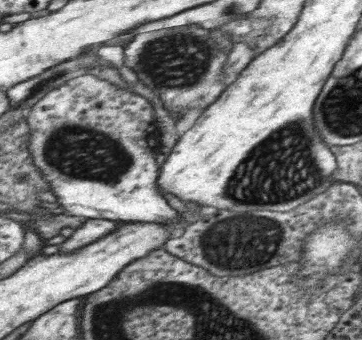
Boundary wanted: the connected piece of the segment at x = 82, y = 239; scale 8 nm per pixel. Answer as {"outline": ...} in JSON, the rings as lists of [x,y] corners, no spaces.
{"outline":[[[104,219],[86,220],[82,222],[82,225],[74,229],[71,236],[64,239],[57,253],[64,255],[64,253],[71,253],[72,251],[76,251],[76,249],[82,249],[82,247],[86,247],[90,243],[103,238],[104,235],[108,235],[110,231],[114,231],[119,224],[119,222],[111,222]]]}

